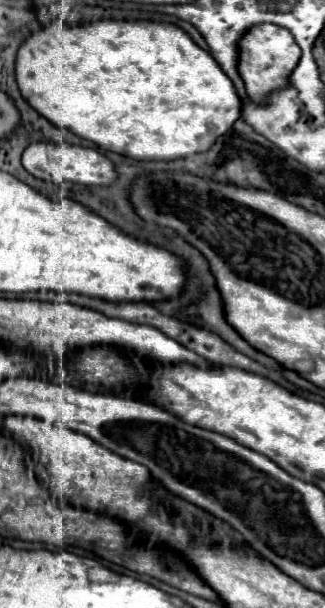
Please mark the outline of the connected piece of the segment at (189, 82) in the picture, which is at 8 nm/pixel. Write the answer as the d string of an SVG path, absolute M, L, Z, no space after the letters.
M56 20L20 46L16 82L30 106L52 124L134 160L178 160L210 150L242 112L234 84L222 74L212 54L196 46L178 26L158 22L98 20L68 28Z

